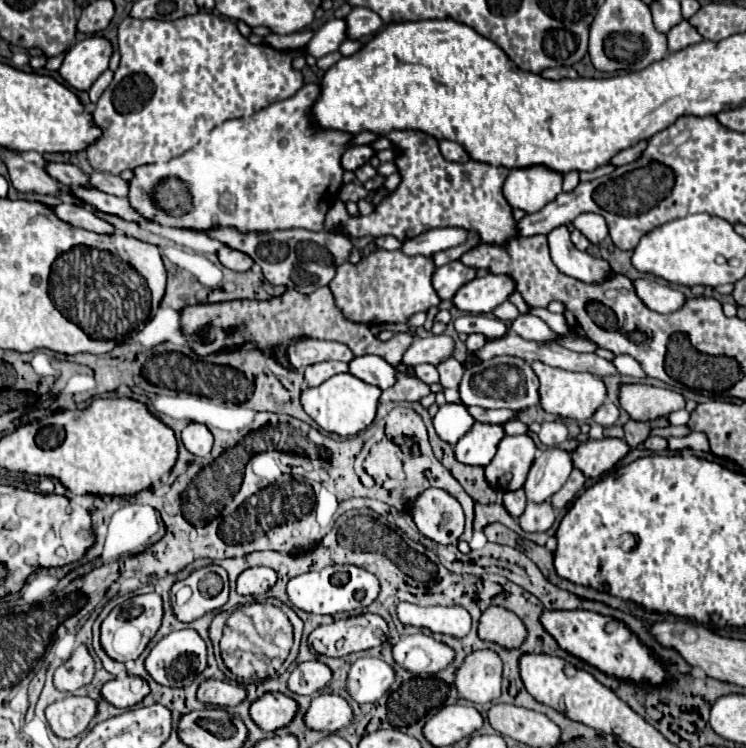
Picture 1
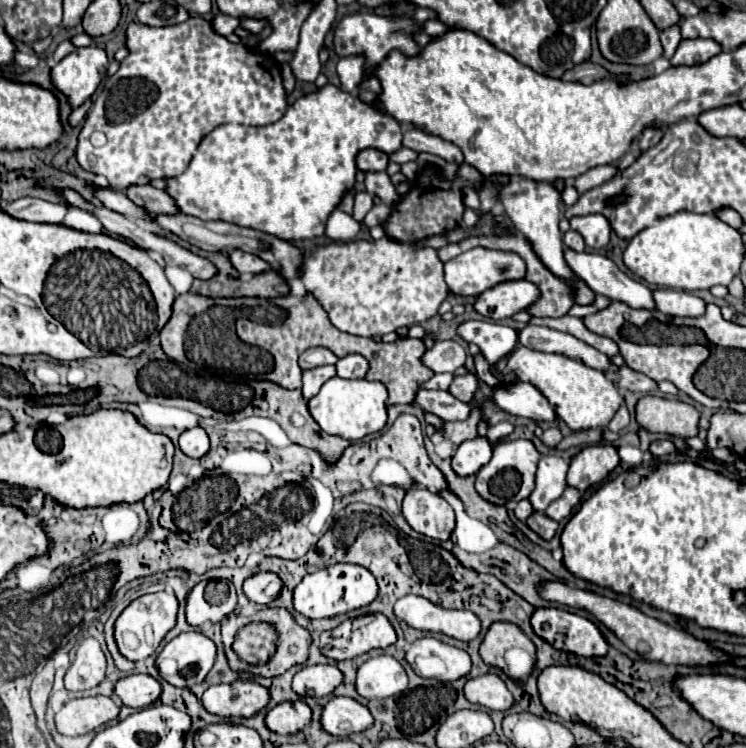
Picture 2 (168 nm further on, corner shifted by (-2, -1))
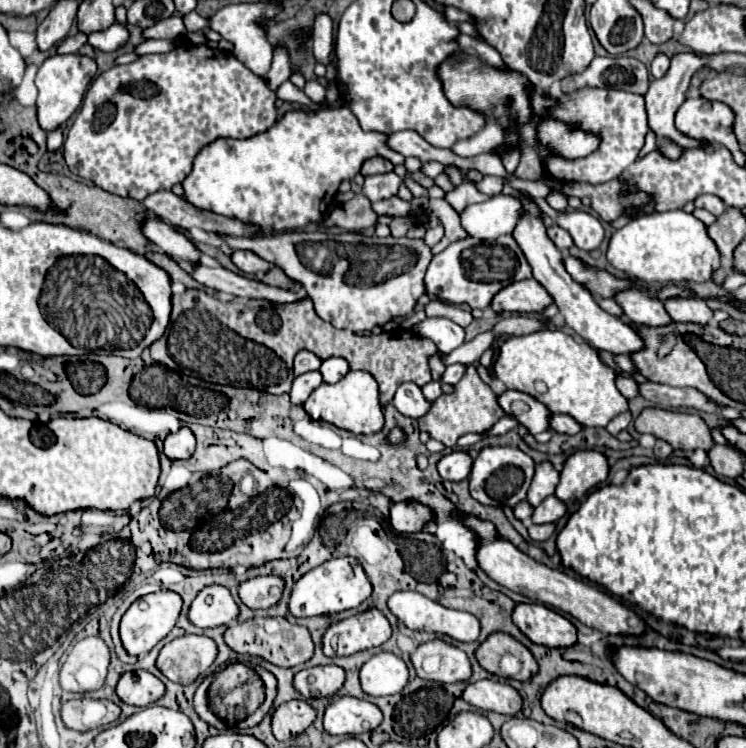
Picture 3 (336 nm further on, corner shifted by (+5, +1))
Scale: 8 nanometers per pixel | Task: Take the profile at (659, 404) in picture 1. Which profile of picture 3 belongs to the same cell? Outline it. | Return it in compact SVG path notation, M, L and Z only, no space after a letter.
M645 408L635 420L635 430L649 432L681 450L709 450L713 444L709 426L701 420L701 416L687 412Z

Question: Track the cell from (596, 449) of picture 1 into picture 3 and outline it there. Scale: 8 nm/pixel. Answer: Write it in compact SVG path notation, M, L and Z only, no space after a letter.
M579 450L571 454L561 470L561 482L557 484L555 496L563 502L573 502L605 482L609 464L605 454L597 450Z

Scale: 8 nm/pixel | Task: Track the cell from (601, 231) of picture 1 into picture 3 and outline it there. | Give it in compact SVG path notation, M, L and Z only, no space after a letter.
M543 198L535 200L543 214L547 214L549 218L553 218L553 222L557 226L561 226L563 230L567 230L575 242L577 248L581 250L595 250L601 242L603 242L603 226L599 222L599 218L595 218L593 214L585 212L585 210L553 210Z

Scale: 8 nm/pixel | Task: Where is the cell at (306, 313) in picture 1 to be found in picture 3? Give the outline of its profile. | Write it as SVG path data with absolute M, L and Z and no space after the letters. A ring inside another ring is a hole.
M185 290L173 296L171 304L171 324L165 336L151 344L151 358L183 376L191 374L201 376L205 382L285 394L293 382L293 356L305 348L315 352L321 360L341 356L349 362L351 370L369 372L379 384L383 406L393 400L399 384L415 382L417 386L425 386L431 380L427 358L437 352L437 346L429 338L421 338L409 330L391 330L379 336L359 336L337 330L315 314L309 298L291 304L275 304L269 300L219 302L203 290ZM257 314L261 316L261 324L267 324L267 330L257 324Z

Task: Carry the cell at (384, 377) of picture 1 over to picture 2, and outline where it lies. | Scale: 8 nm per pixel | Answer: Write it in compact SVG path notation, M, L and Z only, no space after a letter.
M348 354L336 362L336 376L340 378L364 378L368 372L368 362L364 356Z

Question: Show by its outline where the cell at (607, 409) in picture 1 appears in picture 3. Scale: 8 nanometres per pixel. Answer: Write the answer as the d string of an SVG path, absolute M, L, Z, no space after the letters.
M623 412L623 414L619 414L619 416L615 416L609 424L607 424L607 432L609 434L613 434L613 436L617 436L621 430L625 430L627 428L627 424L631 422L631 414L629 412Z

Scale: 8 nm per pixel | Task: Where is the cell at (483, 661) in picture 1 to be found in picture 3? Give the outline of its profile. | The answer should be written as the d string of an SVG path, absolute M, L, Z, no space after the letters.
M479 680L465 688L463 700L479 710L491 710L507 716L515 716L521 710L519 692L503 682Z

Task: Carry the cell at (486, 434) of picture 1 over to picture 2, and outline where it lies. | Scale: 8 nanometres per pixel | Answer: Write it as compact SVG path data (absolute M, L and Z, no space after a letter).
M474 438L474 440L466 440L464 444L460 444L460 448L456 450L454 458L452 458L452 470L458 476L472 476L476 474L484 464L488 464L488 460L492 458L492 446L486 438Z

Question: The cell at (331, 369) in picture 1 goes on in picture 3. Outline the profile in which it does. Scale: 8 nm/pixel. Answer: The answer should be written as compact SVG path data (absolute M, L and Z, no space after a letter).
M313 370L313 372L305 372L301 376L297 376L293 380L293 388L291 388L291 402L293 404L303 404L309 394L323 382L321 378L321 372L319 370Z

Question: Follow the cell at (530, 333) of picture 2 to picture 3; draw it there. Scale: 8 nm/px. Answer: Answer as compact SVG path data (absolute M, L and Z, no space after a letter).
M621 372L615 374L615 386L619 388L619 392L621 392L625 398L637 396L637 382L631 380L631 378L627 378L627 376L623 376Z

